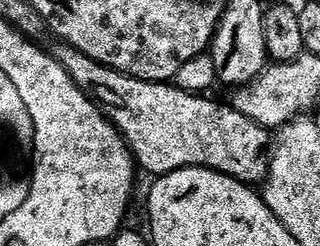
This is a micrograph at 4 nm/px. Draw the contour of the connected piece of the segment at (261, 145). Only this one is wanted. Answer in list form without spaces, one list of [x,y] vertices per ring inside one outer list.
[[[60,45],[57,48],[54,51],[56,60],[68,70],[78,89],[87,91],[108,120],[118,128],[122,138],[128,142],[128,148],[132,150],[132,157],[141,172],[149,171],[152,177],[159,177],[187,167],[208,167],[211,171],[229,175],[249,185],[260,185],[267,179],[270,162],[269,128],[259,127],[257,123],[250,121],[250,117],[242,117],[242,113],[238,113],[231,105],[224,104],[223,107],[208,99],[212,97],[201,97],[191,91],[184,91],[171,82],[151,83],[135,79],[86,57],[70,46]]]

